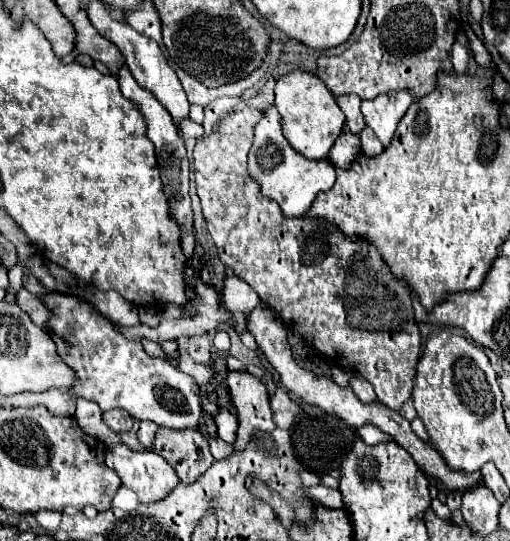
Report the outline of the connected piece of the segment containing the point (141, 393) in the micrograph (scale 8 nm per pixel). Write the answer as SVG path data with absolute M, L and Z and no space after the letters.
M49 292L39 300L49 304L49 324L59 356L79 378L71 394L97 402L103 412L121 408L137 420L153 420L167 428L183 430L199 424L203 410L199 404L199 384L193 376L187 376L163 358L151 358L139 340L125 338L95 306L81 298Z

